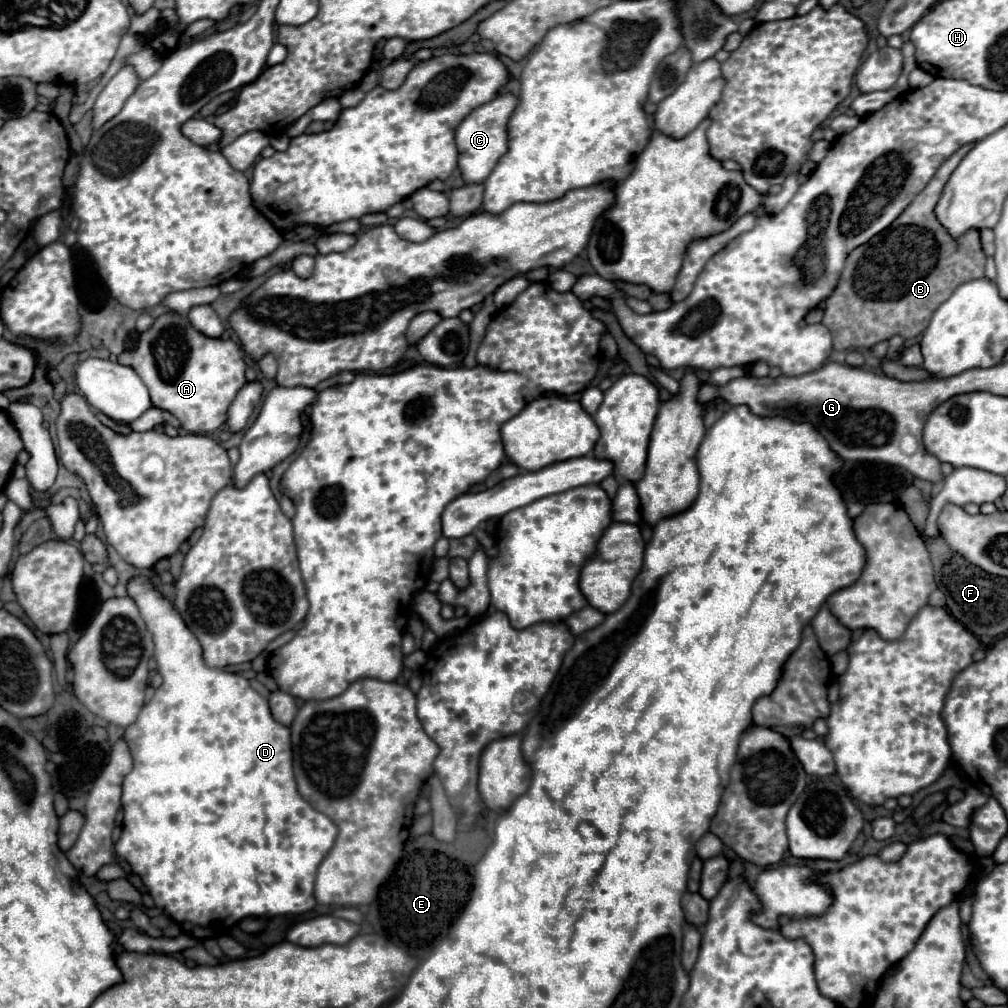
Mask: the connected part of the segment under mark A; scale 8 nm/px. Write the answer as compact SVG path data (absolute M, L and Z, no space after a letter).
M165 312L159 318L155 318L153 326L145 332L139 334L137 346L133 350L125 350L117 356L119 364L133 368L139 378L145 382L149 388L149 396L153 400L155 408L171 412L181 426L187 432L193 434L205 434L205 432L215 432L227 422L227 410L235 398L235 394L241 390L241 386L247 382L245 380L245 360L241 354L241 348L237 342L221 340L221 338L207 338L205 334L197 332L193 324L189 324L187 316L181 316L177 312Z

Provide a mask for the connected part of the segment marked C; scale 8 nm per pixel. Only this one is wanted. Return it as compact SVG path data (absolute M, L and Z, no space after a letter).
M497 94L491 102L475 108L457 128L455 142L459 148L459 170L463 174L465 182L483 182L497 160L507 152L507 120L513 114L513 108L517 108L517 96Z

